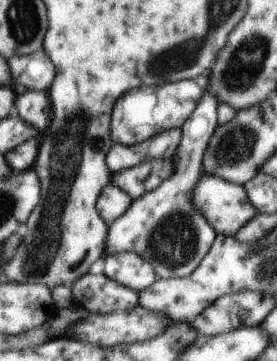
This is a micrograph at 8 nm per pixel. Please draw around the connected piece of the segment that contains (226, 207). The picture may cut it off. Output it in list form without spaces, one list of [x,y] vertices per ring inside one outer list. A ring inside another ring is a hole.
[[[204,175],[197,180],[195,190],[192,193],[191,203],[196,210],[208,221],[208,224],[215,229],[216,234],[235,236],[235,232],[242,228],[242,225],[249,221],[257,210],[250,204],[243,185],[229,183],[218,177]]]

